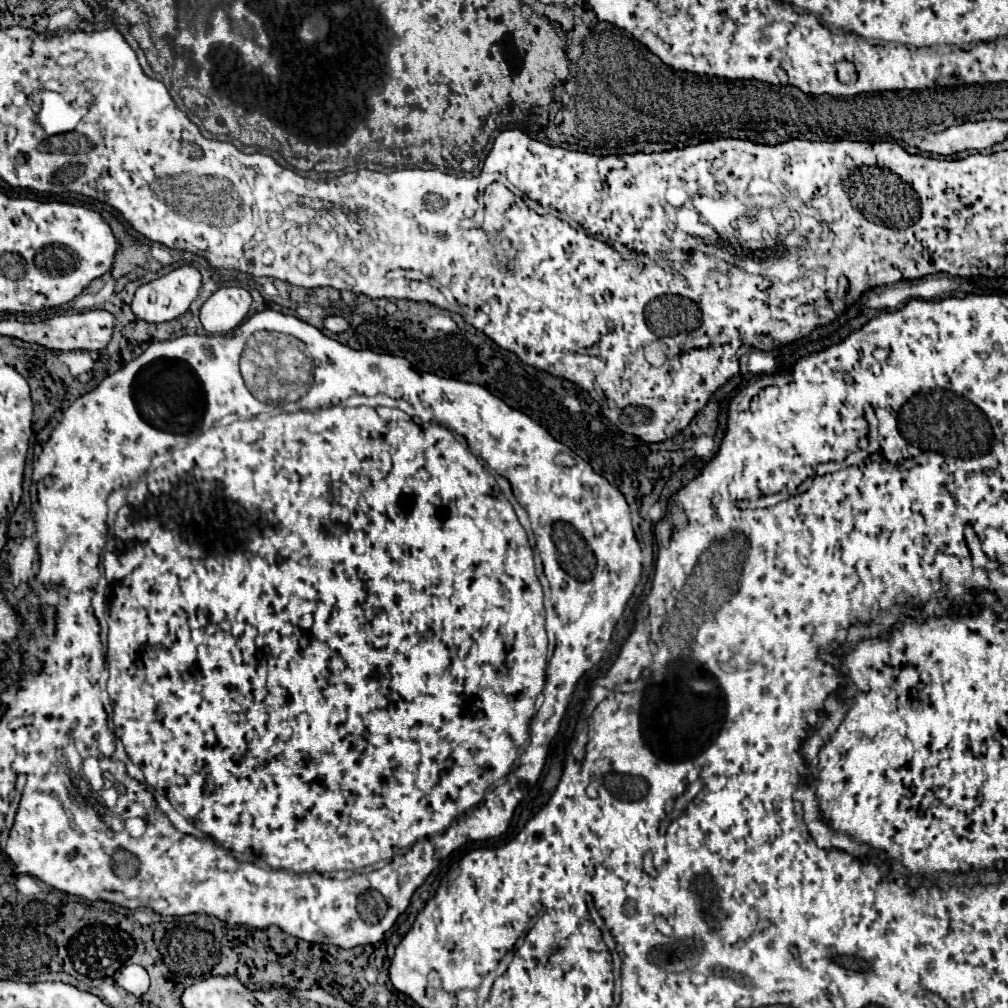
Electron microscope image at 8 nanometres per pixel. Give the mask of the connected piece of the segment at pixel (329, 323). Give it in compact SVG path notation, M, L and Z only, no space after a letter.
M327 316L325 318L325 328L331 332L343 332L343 330L347 330L347 326L349 326L347 320L341 316Z

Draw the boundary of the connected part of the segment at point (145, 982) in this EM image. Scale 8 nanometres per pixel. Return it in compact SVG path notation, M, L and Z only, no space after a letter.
M129 964L125 966L119 976L117 976L117 984L121 988L125 988L129 994L141 998L147 990L149 990L149 976L147 976L147 970L143 966L137 966L137 964Z

